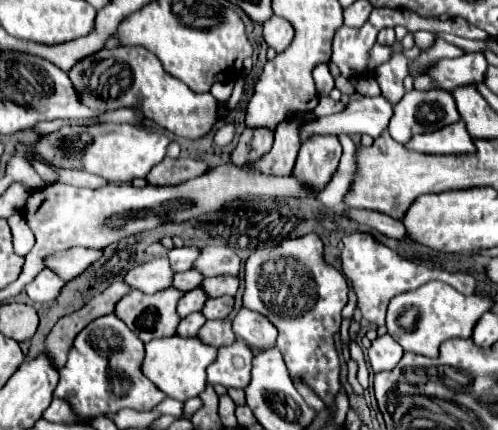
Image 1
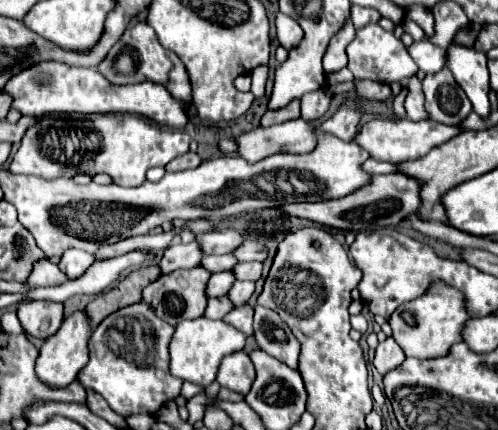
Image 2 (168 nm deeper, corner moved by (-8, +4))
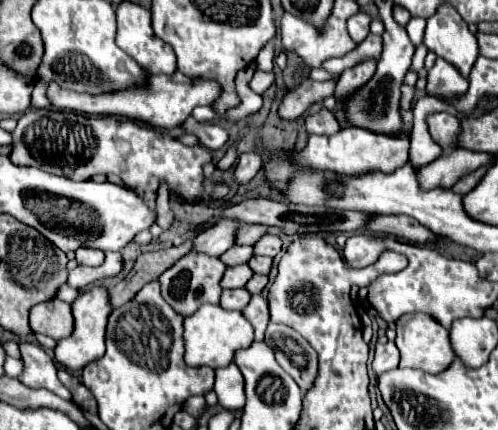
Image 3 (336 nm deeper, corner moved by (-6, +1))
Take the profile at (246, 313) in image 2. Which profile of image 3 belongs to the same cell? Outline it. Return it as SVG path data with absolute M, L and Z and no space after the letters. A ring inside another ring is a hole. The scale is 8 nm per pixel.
M252 295L250 303L244 309L244 315L254 325L254 331L256 331L254 339L262 341L264 339L264 331L266 331L266 327L270 323L270 309L268 309L266 299L262 295Z

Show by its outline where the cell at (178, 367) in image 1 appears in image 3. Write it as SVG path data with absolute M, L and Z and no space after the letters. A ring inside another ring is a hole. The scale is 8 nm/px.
M202 305L194 315L184 321L184 343L186 343L186 363L190 367L226 367L234 359L234 351L250 347L254 341L254 327L244 317L242 311L226 311L220 305Z

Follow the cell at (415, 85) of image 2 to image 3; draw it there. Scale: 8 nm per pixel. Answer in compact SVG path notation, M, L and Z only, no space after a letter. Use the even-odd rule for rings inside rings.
M434 113L428 117L430 135L434 141L440 143L444 151L452 151L458 147L458 135L460 135L460 119L450 113Z

